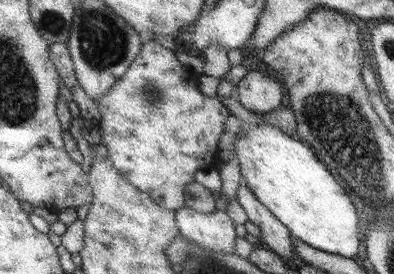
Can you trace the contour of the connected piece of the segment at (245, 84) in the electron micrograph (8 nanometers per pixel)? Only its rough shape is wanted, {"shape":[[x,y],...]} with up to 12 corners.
{"shape":[[251,70],[238,82],[246,109],[265,115],[280,107],[284,87]]}

